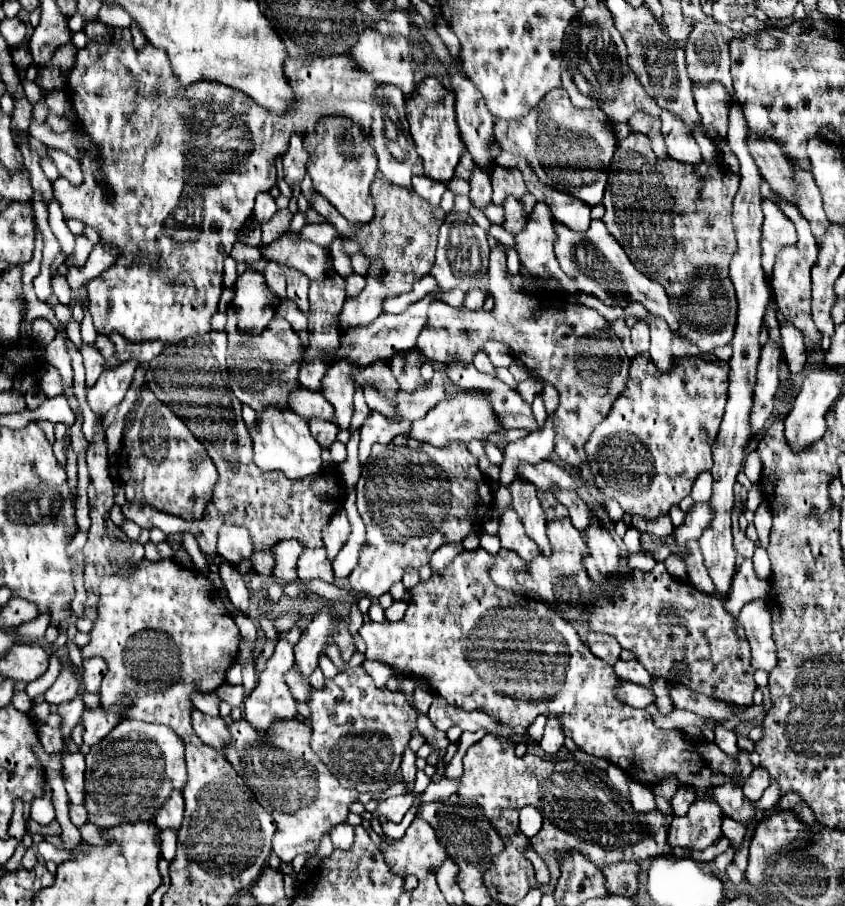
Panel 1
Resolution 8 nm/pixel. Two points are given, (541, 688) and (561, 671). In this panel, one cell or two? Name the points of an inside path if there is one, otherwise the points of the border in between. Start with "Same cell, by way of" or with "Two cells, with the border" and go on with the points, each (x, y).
Same cell, by way of (552, 683)

